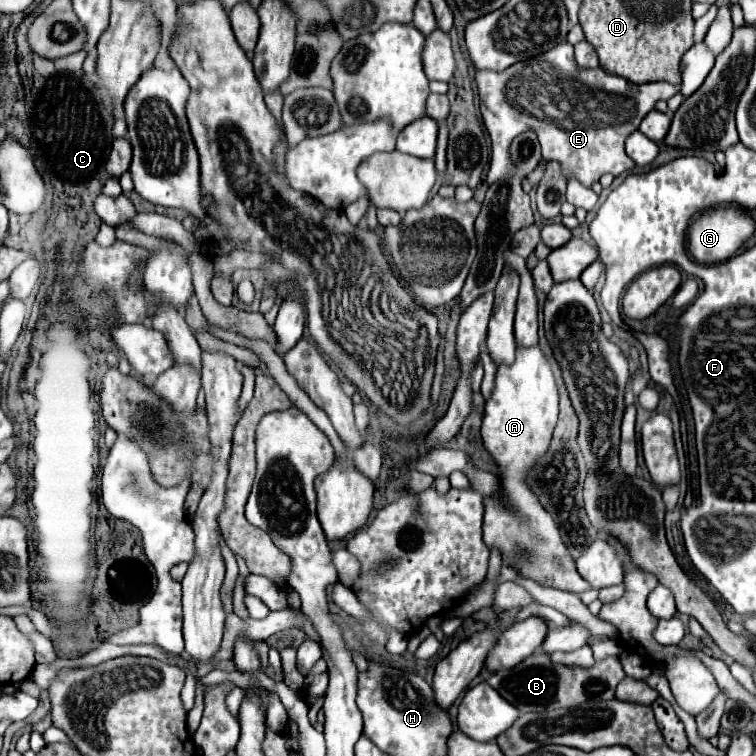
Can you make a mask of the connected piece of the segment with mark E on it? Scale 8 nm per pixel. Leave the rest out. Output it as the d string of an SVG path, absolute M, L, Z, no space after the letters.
M561 43L551 51L527 61L519 61L505 71L477 71L477 87L481 99L481 115L491 137L491 169L487 183L505 182L514 170L509 153L511 141L521 131L537 131L543 157L561 163L565 179L577 179L583 187L591 187L603 173L621 175L635 167L625 153L625 139L643 117L655 109L659 99L681 93L681 85L645 83L633 85L623 77L605 73L603 69L583 69L573 59L573 45Z

